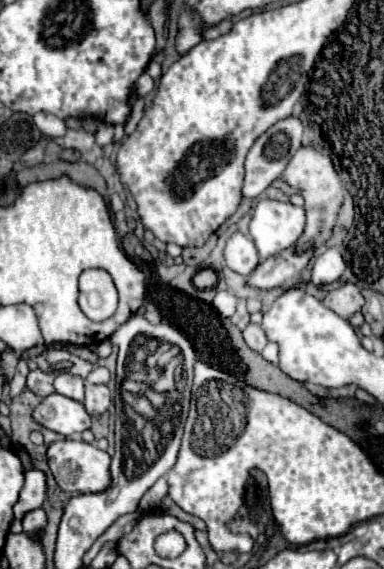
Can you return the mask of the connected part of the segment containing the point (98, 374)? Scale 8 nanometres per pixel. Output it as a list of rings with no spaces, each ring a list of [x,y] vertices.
[[[94,367],[92,373],[86,377],[86,381],[88,381],[88,383],[96,383],[96,385],[108,383],[108,381],[110,381],[110,373],[108,373],[106,367]]]

